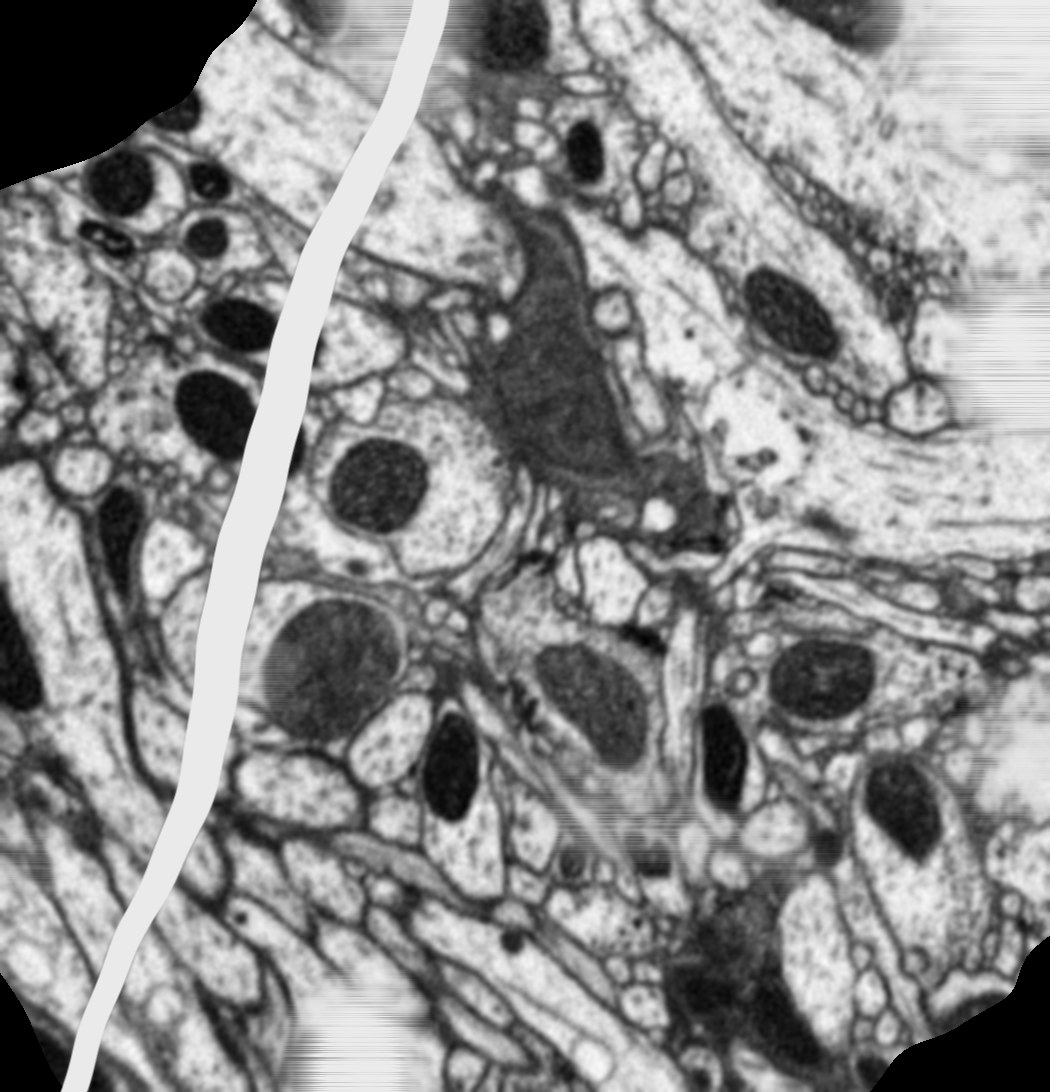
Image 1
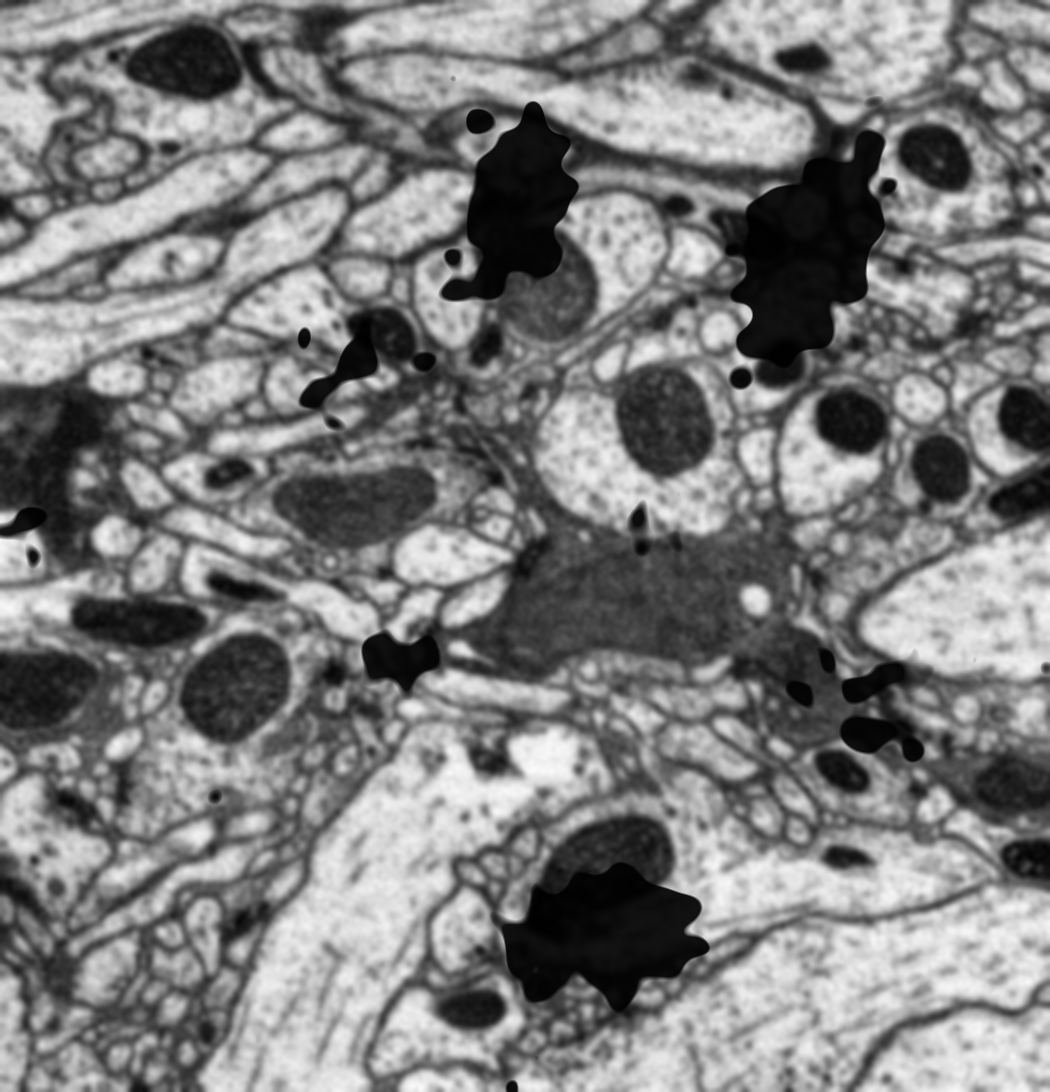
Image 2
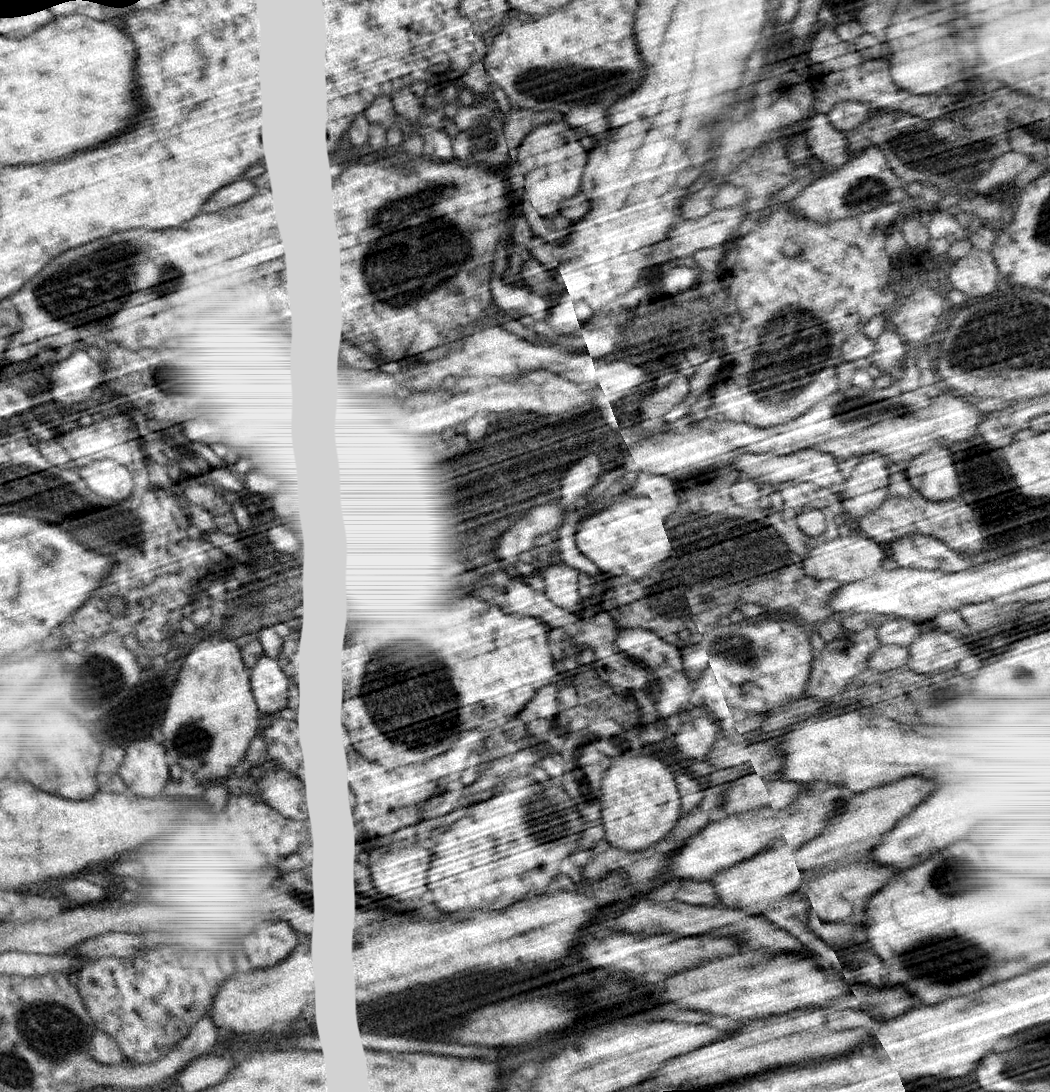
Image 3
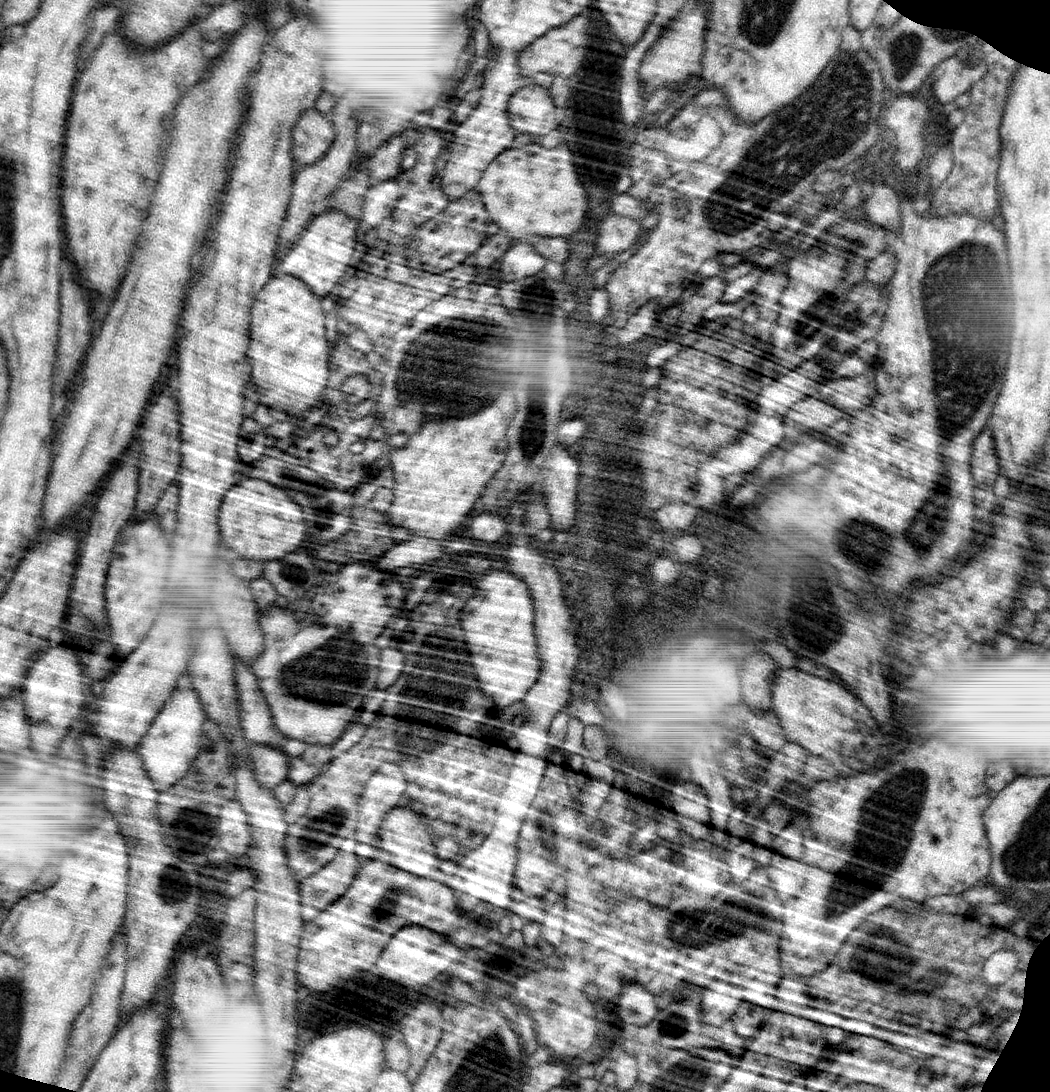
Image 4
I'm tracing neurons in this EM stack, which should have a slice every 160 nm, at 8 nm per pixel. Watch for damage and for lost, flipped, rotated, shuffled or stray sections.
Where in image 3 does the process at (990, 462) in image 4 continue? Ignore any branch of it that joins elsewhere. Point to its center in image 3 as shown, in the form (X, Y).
(225, 197)

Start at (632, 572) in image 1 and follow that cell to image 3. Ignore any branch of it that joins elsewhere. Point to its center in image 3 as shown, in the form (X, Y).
(625, 538)

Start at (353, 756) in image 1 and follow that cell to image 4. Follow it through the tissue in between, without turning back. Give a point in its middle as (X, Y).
(261, 523)

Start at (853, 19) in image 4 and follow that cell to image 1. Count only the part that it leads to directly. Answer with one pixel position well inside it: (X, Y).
(266, 4)

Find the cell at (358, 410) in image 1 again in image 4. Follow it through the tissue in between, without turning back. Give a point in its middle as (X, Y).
(519, 262)

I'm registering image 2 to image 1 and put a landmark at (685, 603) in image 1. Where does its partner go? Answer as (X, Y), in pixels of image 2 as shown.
(389, 615)

